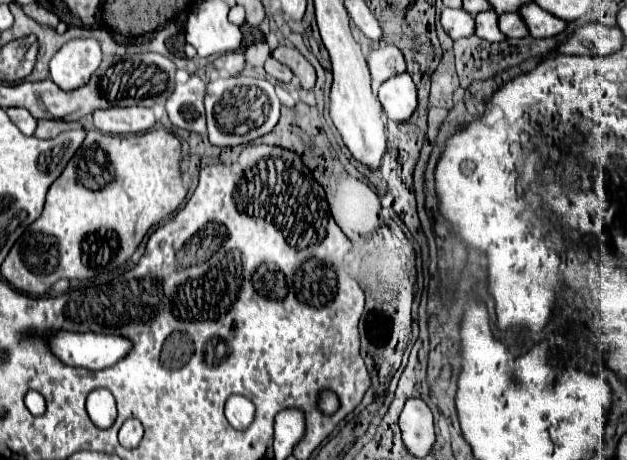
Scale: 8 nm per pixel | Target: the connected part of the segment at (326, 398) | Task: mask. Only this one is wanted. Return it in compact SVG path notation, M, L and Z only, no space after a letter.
M322 390L318 394L318 410L326 416L332 416L340 408L340 400L332 390Z

